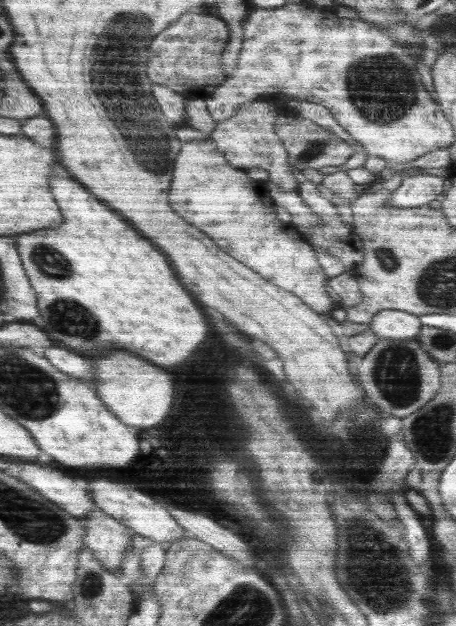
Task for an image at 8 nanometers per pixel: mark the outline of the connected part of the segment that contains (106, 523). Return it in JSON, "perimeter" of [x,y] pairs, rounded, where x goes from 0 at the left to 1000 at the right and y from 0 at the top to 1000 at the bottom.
{"perimeter":[[[226,816],[197,818],[182,829],[189,834],[189,848],[184,850],[186,872],[204,880],[208,891],[215,891],[241,915],[265,917],[263,901],[285,874],[285,858],[289,858],[292,847]]]}

